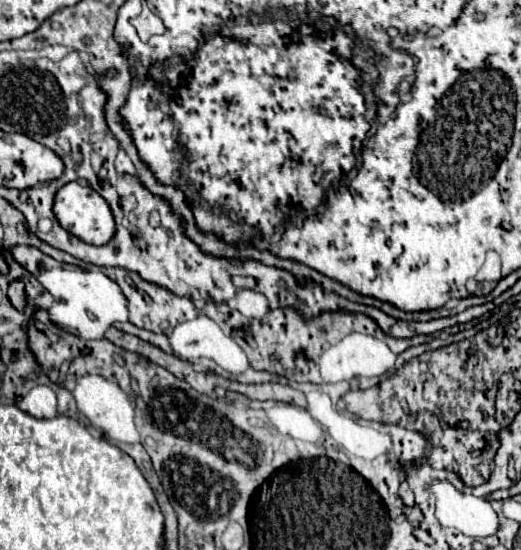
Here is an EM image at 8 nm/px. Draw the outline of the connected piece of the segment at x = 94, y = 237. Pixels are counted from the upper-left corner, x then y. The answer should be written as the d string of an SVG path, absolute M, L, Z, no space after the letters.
M69 182L63 188L59 188L55 194L53 212L55 212L55 218L59 220L59 224L67 232L71 232L73 236L77 236L79 240L83 240L87 244L103 246L115 234L115 220L113 220L113 214L109 210L109 204L87 184Z

